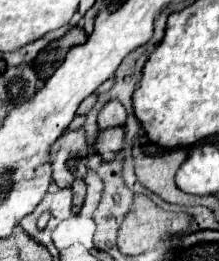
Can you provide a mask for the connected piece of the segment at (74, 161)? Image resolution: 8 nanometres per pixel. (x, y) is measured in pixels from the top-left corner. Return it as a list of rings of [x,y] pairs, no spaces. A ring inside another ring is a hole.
[[[83,128],[67,130],[61,138],[53,144],[51,150],[51,164],[53,164],[53,178],[59,188],[73,184],[73,180],[83,178],[87,174],[87,156],[91,152],[91,144],[87,142],[87,134]]]

